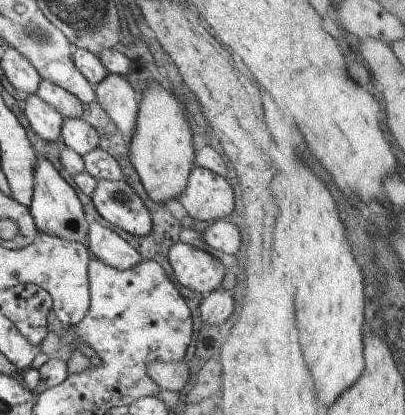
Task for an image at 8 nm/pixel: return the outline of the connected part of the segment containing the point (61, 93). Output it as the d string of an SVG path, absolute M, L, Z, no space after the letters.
M42 79L36 94L64 118L81 118L83 115L84 103L81 103L70 91L51 83L51 81Z

